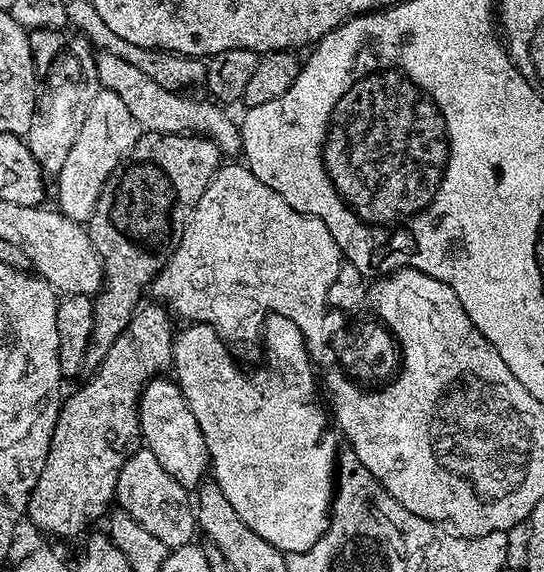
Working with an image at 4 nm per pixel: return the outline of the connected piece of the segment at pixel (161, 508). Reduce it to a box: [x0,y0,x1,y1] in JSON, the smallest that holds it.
[116,446,196,550]

